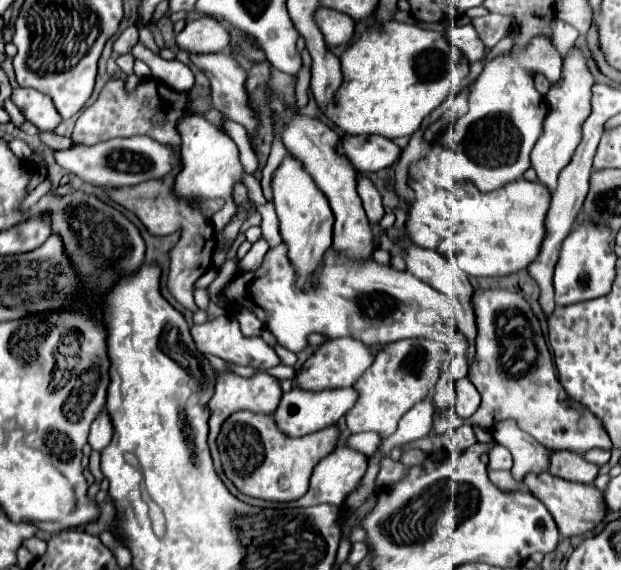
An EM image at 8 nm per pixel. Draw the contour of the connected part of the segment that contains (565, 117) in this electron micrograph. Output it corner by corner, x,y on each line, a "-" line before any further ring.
572,46
568,50
568,54
564,56
560,80
550,84
550,90
544,94
546,104
548,104
548,112
544,118
544,132
530,154
532,168
536,170
538,180
544,186
548,186
550,192
556,188
558,172
572,160
572,154
576,152
578,144
582,142
582,124
586,122
586,118
592,110
592,106
590,106
590,98
592,98
590,88
592,86
594,86
594,76
588,68
588,60
584,56
584,50
578,46

